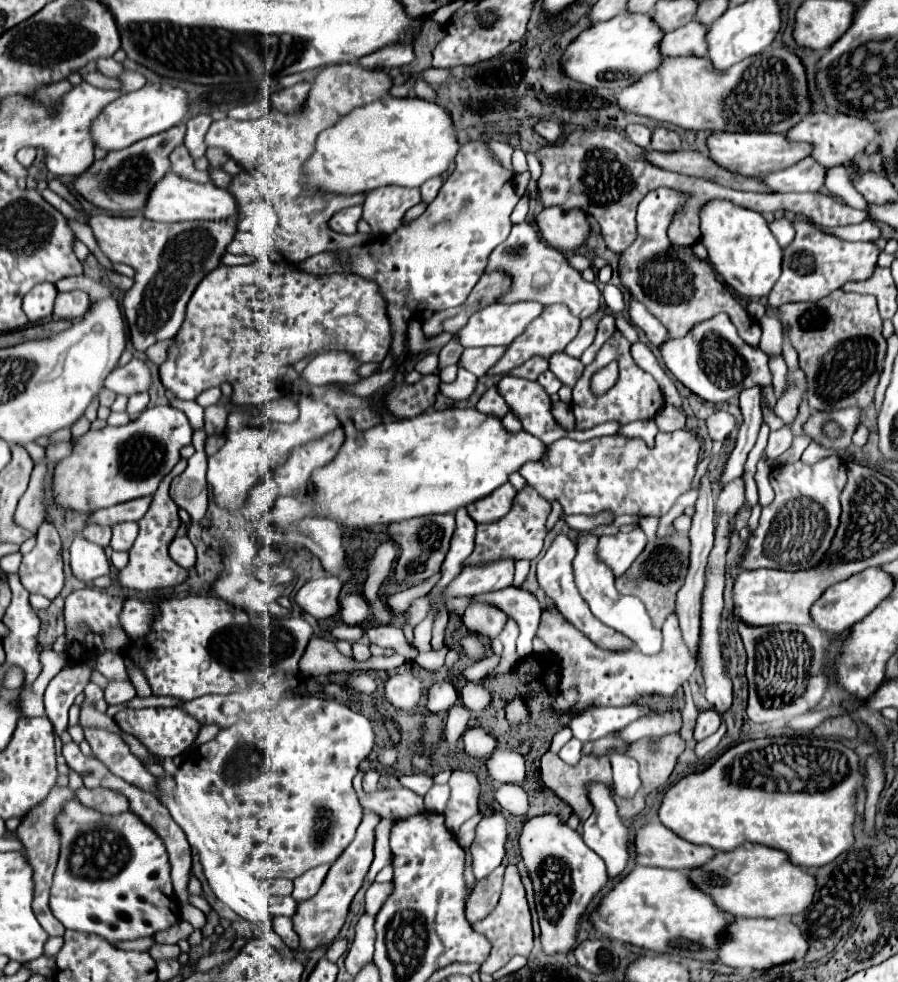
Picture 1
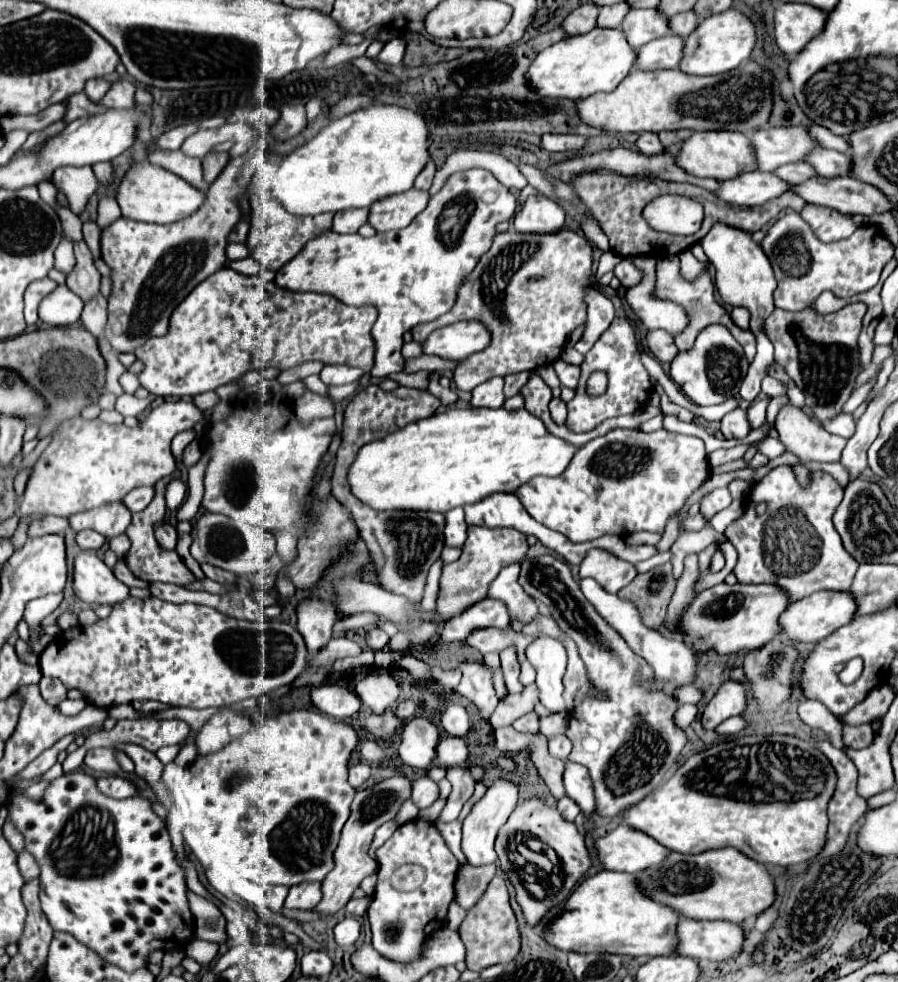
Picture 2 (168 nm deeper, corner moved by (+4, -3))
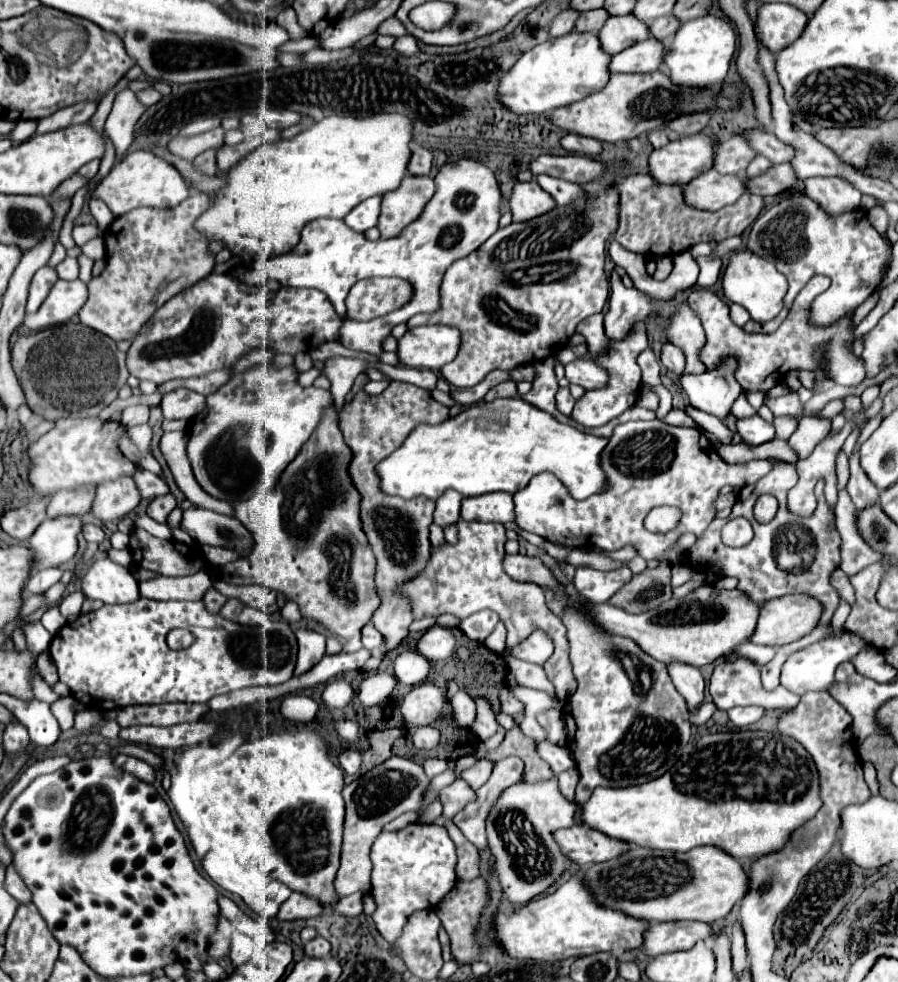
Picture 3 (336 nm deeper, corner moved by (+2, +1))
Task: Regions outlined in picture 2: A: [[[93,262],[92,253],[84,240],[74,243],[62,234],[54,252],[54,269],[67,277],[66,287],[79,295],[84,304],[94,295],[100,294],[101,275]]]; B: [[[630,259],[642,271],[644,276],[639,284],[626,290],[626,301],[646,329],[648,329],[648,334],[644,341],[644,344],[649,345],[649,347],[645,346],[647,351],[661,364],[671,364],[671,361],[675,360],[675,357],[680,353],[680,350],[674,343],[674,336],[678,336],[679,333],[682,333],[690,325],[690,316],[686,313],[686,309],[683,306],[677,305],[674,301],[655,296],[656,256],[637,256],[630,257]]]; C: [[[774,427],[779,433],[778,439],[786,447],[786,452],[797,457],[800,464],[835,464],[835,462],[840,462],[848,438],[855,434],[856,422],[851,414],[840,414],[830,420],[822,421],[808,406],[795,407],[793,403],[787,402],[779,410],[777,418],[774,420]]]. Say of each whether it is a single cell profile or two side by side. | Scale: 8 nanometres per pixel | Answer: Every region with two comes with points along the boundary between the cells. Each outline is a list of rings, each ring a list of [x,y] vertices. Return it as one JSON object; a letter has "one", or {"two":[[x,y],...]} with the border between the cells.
{"A":{"two":[[74,243],[73,254],[75,264],[67,277]]},"B":{"two":[[648,330],[661,328],[673,336]]},"C":{"two":[[800,407],[809,418],[828,432],[847,438]]}}

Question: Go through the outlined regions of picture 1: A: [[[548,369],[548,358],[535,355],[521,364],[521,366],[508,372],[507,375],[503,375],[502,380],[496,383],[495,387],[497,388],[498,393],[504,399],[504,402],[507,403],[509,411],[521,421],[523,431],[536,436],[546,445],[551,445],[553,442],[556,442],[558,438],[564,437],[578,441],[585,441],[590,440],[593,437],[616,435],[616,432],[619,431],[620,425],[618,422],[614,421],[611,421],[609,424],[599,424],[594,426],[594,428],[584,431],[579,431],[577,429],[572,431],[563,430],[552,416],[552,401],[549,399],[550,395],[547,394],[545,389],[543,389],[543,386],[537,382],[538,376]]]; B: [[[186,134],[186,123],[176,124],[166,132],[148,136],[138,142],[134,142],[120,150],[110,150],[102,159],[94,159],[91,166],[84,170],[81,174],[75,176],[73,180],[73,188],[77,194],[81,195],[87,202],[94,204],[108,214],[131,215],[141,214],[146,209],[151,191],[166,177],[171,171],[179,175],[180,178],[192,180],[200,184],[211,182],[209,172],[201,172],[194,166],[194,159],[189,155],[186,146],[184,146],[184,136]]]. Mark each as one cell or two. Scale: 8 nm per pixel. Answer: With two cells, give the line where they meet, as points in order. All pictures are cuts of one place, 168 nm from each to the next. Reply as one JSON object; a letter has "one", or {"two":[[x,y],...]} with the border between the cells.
{"A":{"two":[[508,374],[522,377],[536,381]]},"B":{"two":[[183,144],[177,145],[170,152],[171,170]]}}

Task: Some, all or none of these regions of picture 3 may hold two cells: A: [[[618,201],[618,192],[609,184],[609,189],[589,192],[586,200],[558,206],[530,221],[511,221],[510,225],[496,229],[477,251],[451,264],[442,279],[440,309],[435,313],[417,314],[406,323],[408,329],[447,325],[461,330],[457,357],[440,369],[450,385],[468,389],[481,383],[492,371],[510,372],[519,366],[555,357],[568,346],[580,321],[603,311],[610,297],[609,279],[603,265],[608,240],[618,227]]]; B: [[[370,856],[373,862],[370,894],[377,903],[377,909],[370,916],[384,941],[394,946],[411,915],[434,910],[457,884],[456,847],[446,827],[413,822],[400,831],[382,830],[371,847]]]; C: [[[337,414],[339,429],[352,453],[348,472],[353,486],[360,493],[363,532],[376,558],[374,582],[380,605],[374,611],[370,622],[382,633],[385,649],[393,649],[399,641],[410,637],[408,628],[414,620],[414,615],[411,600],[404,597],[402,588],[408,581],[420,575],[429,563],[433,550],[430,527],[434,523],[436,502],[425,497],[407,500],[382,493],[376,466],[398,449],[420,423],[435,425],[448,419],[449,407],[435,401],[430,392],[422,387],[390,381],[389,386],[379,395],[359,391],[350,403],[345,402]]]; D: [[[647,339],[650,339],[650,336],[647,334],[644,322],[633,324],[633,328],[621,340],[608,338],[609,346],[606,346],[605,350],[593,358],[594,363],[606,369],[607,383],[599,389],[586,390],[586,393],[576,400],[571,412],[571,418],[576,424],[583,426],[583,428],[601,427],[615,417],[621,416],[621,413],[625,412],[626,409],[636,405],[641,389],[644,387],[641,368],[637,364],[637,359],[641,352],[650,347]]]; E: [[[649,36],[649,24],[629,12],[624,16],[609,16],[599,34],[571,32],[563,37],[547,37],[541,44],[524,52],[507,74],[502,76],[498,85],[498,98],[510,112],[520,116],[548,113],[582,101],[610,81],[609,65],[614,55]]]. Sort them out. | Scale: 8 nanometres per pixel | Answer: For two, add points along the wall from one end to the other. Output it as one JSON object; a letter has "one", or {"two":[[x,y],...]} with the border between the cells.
{"A":"one","B":"one","C":"one","D":"one","E":{"two":[[598,34],[601,46],[613,55]]}}

